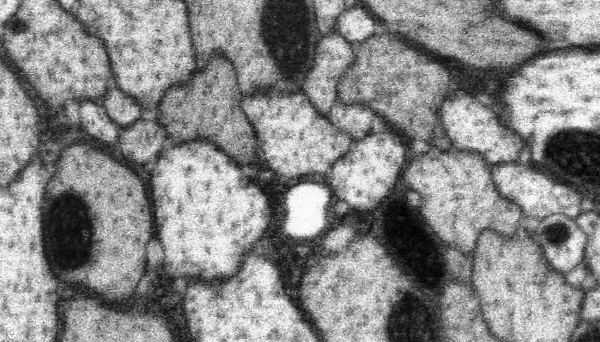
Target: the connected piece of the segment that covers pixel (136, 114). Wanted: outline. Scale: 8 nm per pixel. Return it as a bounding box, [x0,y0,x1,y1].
[101,85,146,129]

